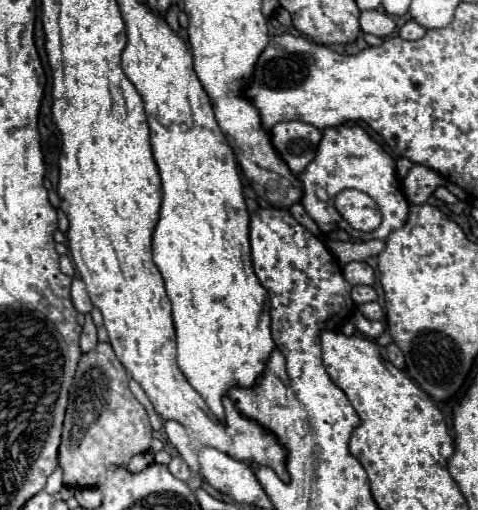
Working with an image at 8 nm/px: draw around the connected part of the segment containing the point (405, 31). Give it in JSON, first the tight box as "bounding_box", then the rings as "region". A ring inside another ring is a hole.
{"bounding_box":[399,20,425,40],"region":[[[409,20],[409,22],[405,22],[405,24],[401,26],[399,36],[401,36],[403,40],[419,40],[419,38],[425,36],[425,28],[419,26],[415,20]]]}

